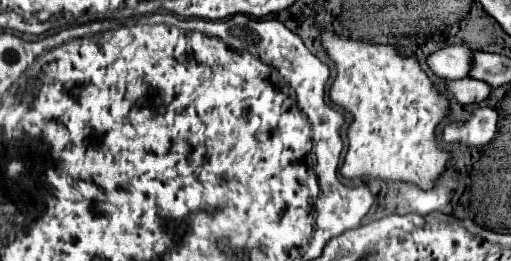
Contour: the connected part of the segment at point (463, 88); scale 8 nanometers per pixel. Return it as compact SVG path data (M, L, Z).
M463 78L449 82L449 92L459 104L479 104L491 94L491 86L475 78Z

